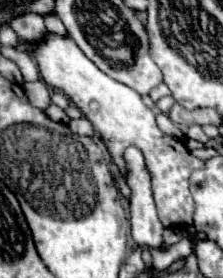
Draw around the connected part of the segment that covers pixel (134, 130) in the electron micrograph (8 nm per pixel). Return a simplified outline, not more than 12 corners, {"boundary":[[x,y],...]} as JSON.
{"boundary":[[68,35],[20,41],[124,173],[136,145],[162,225],[192,223],[202,167],[162,133],[142,97],[102,73]]}

